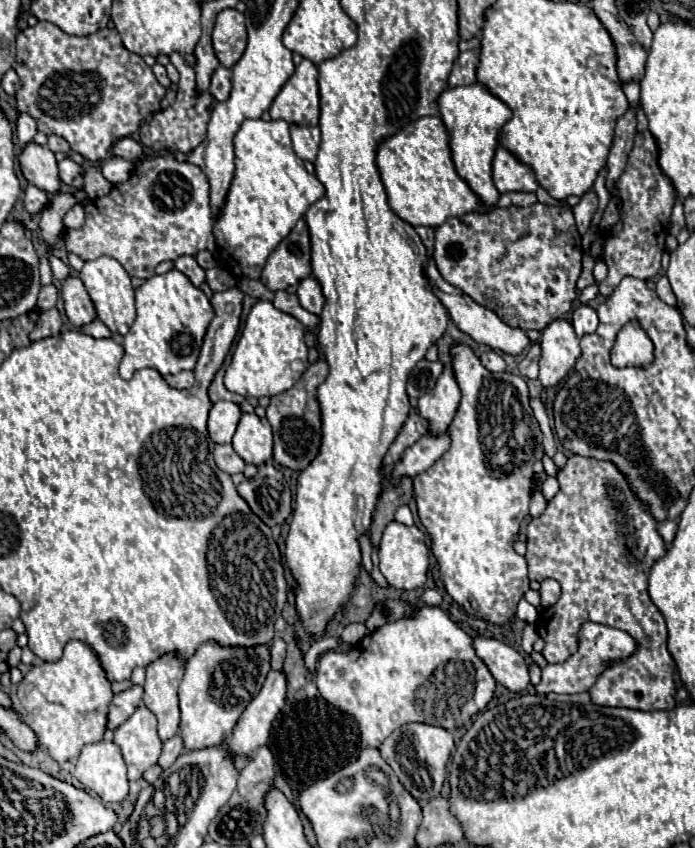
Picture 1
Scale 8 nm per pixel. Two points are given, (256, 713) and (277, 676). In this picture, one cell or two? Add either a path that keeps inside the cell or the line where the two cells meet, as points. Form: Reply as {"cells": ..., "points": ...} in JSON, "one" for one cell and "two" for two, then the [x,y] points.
{"cells":"one","points":[[276,692]]}

